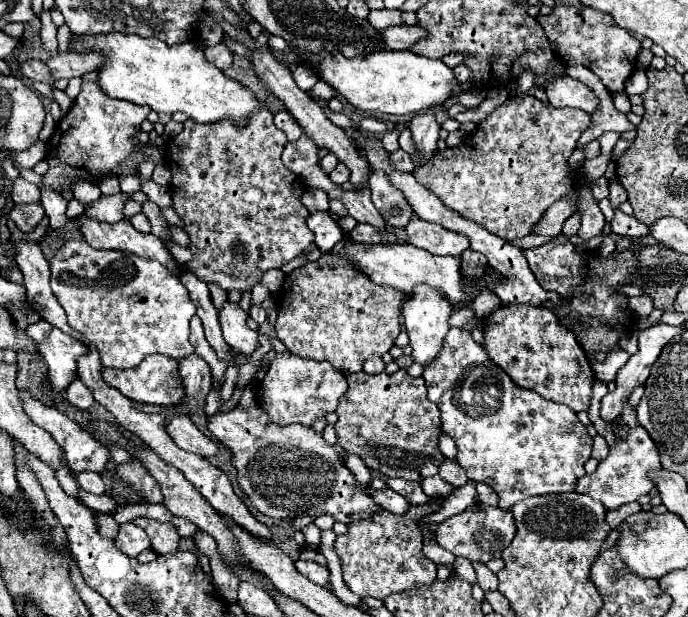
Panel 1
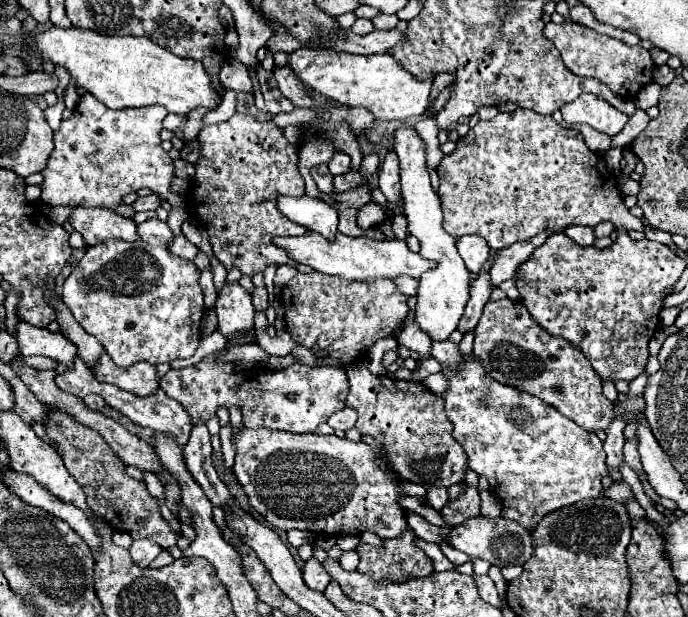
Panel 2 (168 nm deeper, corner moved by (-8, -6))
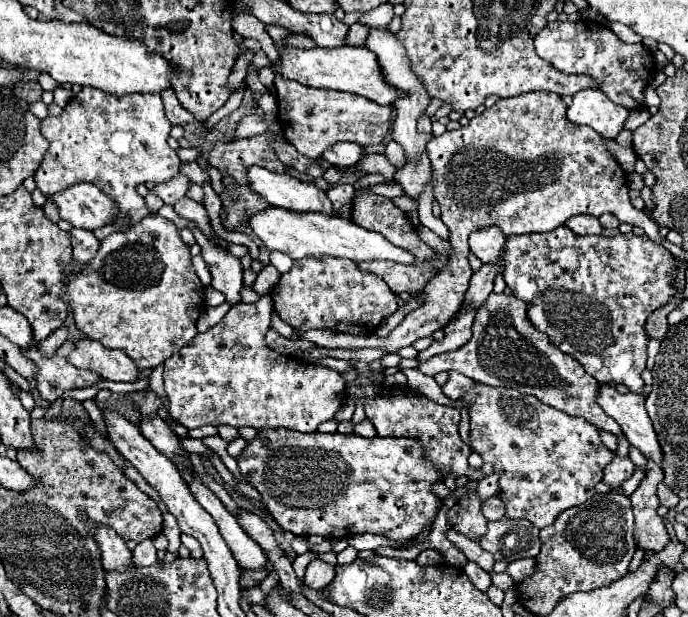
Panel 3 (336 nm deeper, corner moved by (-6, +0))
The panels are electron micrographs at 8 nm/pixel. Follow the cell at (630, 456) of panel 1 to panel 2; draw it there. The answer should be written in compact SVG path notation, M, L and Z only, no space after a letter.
M614 481L608 489L604 489L604 495L618 503L628 503L634 499L634 493L626 481Z

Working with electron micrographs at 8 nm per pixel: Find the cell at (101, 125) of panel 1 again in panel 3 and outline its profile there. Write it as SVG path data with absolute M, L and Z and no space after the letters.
M84 87L64 107L62 115L46 117L40 123L40 131L48 139L50 147L48 147L48 151L34 175L36 187L44 195L52 195L52 193L58 193L70 185L88 181L88 183L96 185L102 193L106 193L118 205L118 213L110 223L122 225L124 227L122 231L126 231L150 215L146 201L136 193L134 187L140 183L164 183L170 177L180 173L180 159L178 159L176 151L170 149L170 145L168 145L170 129L172 129L172 125L164 115L162 97L158 93L130 93L130 95L114 97L114 95L102 93L100 89Z

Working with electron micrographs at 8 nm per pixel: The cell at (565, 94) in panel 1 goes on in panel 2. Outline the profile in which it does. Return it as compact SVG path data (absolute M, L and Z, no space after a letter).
M590 93L580 95L572 103L564 105L560 111L568 125L586 123L610 137L620 133L628 121L628 115L620 113L616 107L612 107L610 103L604 103L604 99Z

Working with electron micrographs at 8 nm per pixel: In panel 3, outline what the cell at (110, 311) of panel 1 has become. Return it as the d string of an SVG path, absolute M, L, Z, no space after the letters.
M150 215L126 233L112 233L82 271L68 285L68 299L76 327L90 339L100 341L108 349L124 351L140 369L158 367L170 355L178 353L198 331L196 321L204 311L204 287L194 273L188 245L180 239L176 225L160 215Z

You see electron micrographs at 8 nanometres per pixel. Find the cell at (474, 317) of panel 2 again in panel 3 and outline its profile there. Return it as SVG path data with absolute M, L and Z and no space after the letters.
M472 309L462 311L456 321L452 321L444 327L444 339L442 341L432 341L434 345L430 345L426 351L418 353L418 361L426 361L438 353L456 351L462 345L466 345L468 339L472 337L472 321L474 321L474 311Z

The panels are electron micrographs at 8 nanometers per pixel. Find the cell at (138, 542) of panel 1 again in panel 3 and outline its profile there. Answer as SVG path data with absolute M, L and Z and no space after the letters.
M152 539L140 541L134 549L134 563L138 567L144 567L144 565L154 565L156 561L158 557L156 557L156 547L152 545Z

